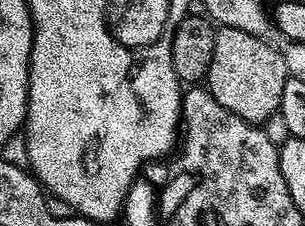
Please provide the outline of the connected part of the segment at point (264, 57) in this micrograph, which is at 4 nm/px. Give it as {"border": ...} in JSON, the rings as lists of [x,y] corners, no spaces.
{"border":[[[222,26],[214,40],[214,60],[206,79],[206,88],[230,112],[242,116],[242,120],[263,124],[270,115],[277,113],[282,100],[282,88],[286,88],[289,72],[279,49],[271,41],[250,36],[238,28]]]}

